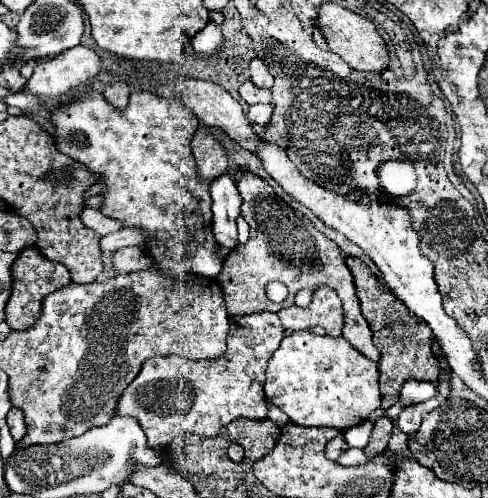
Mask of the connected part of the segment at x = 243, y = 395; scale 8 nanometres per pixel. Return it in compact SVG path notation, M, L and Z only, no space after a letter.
M257 312L249 316L233 316L229 320L229 344L227 352L215 360L187 360L181 356L155 356L149 358L137 378L123 390L115 416L131 416L135 418L143 432L147 434L147 442L153 450L161 450L163 446L171 444L179 434L191 432L197 436L215 436L223 426L233 422L235 418L253 418L263 420L267 418L267 402L265 402L265 370L267 362L273 352L279 348L281 340L285 338L285 330L273 312Z

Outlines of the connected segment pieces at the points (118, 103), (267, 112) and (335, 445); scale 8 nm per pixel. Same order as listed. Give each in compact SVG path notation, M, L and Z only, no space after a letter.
M115 78L105 86L103 94L115 108L125 108L127 100L129 100L129 92L131 92L129 86L121 78Z
M255 104L255 106L249 106L247 118L249 118L251 124L265 126L269 122L269 118L271 118L271 112L273 112L271 104Z
M339 434L339 436L335 436L333 440L327 442L327 446L325 446L325 456L331 458L331 460L337 460L339 454L343 454L347 448L349 448L347 442L343 442L343 436Z

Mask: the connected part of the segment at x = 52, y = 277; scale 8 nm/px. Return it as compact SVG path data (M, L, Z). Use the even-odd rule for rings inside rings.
M27 246L25 250L19 252L17 260L13 262L11 280L13 280L13 288L11 288L11 298L7 300L7 306L5 306L5 322L11 326L11 330L27 330L29 326L33 326L37 322L37 318L41 314L41 300L49 292L55 292L55 290L67 286L71 282L71 274L63 264L47 260L39 252L39 248Z

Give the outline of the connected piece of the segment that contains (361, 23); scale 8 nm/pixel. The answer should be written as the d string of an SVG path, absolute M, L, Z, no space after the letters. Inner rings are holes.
M325 2L319 6L319 16L317 16L317 28L321 30L323 38L329 44L329 50L339 54L345 62L349 62L351 68L355 70L365 70L365 72L381 72L387 68L387 48L381 38L381 34L375 30L375 24L339 4Z

